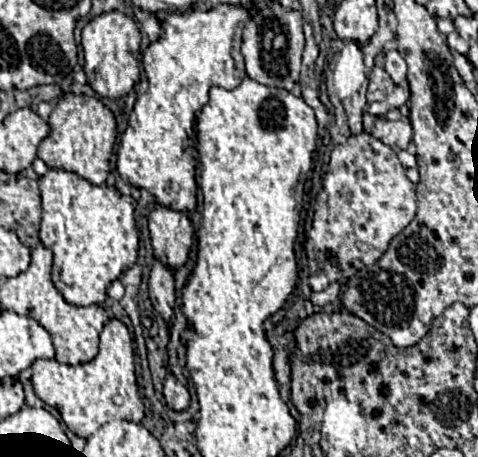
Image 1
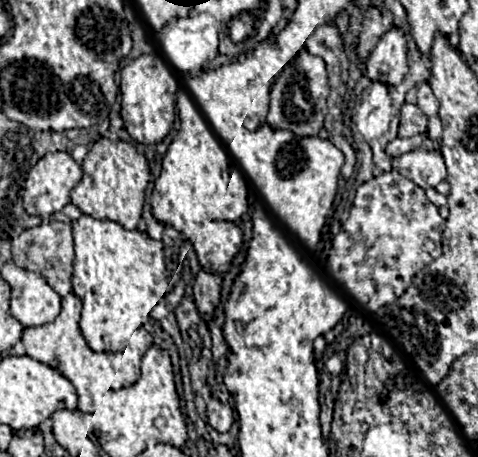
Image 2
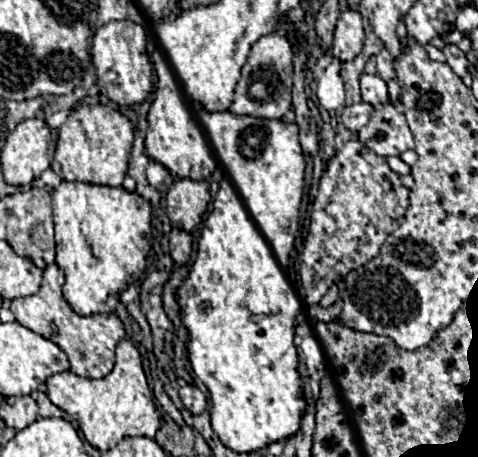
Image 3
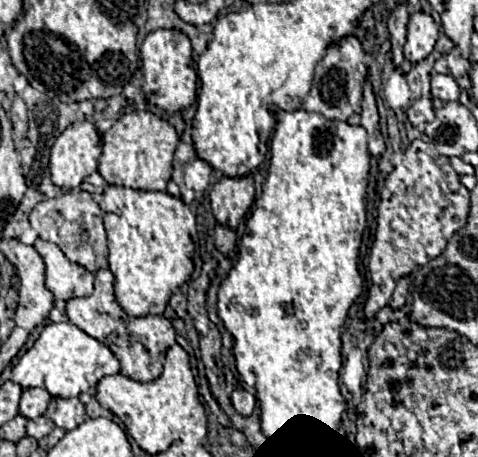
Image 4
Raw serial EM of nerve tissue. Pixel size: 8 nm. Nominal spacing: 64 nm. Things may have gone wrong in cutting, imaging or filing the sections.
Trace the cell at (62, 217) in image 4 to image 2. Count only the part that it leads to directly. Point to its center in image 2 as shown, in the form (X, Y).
(47, 251)

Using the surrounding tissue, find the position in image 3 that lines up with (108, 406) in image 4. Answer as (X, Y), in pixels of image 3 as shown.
(58, 407)

